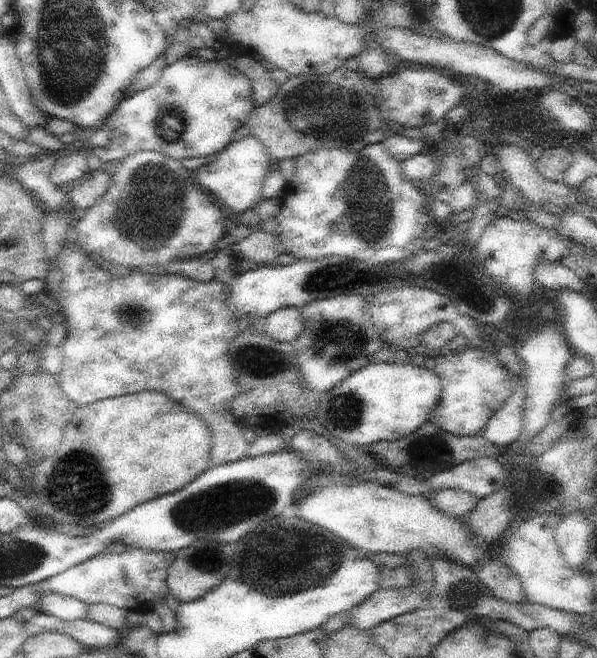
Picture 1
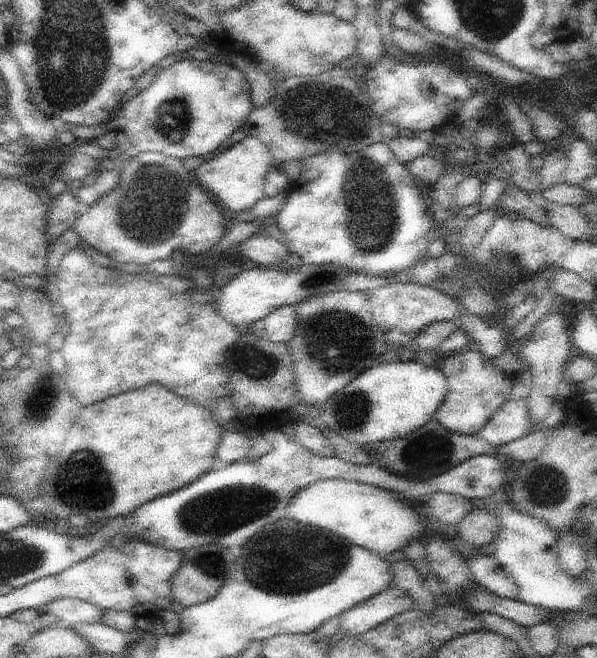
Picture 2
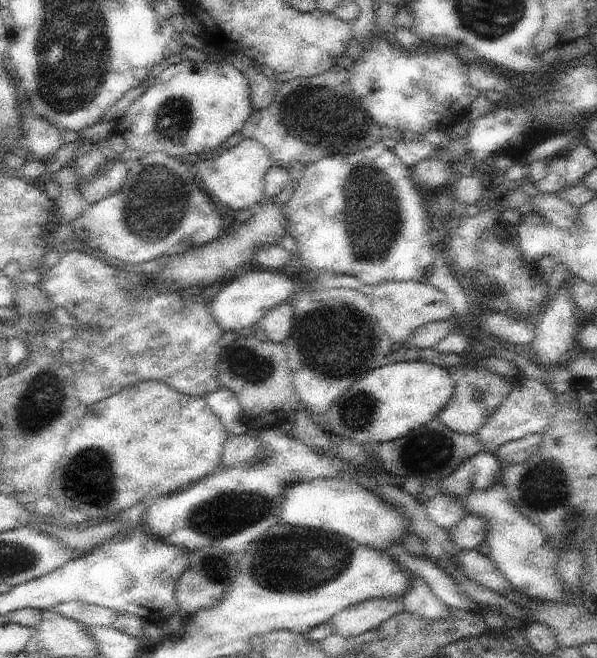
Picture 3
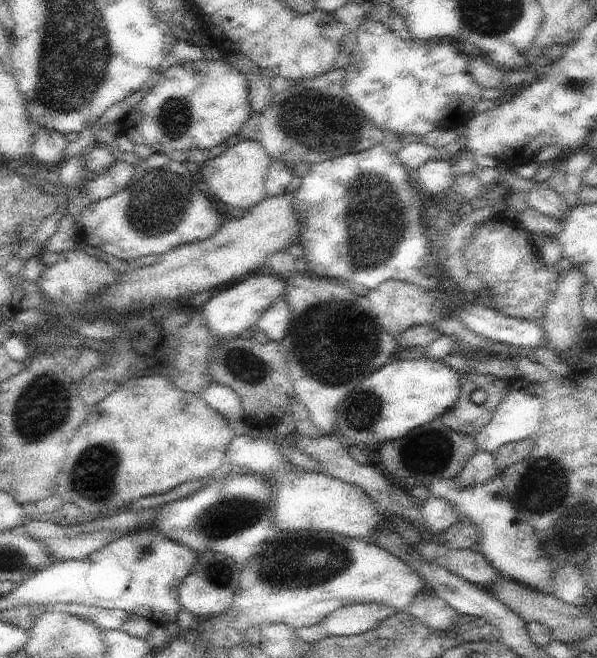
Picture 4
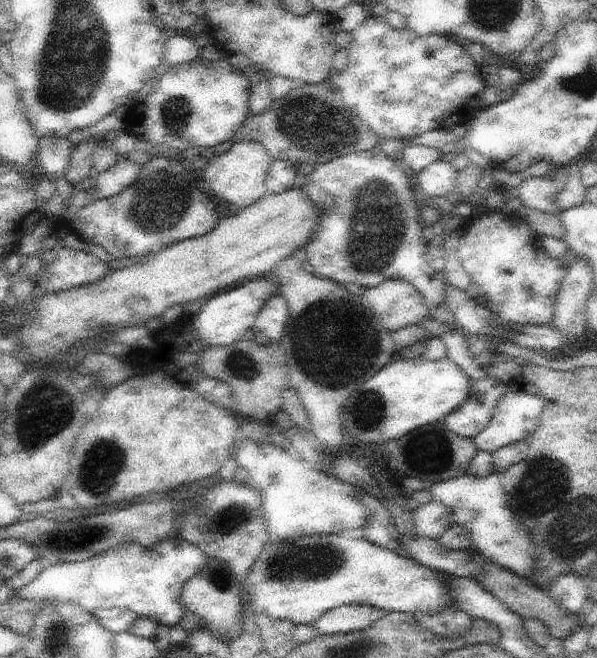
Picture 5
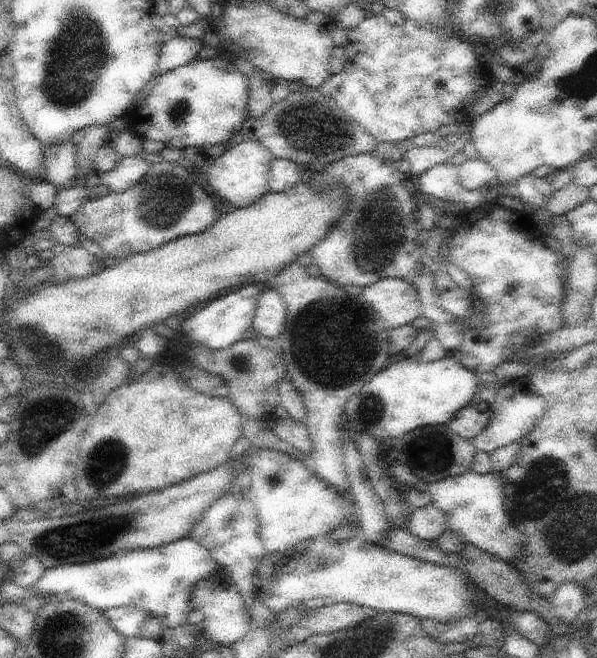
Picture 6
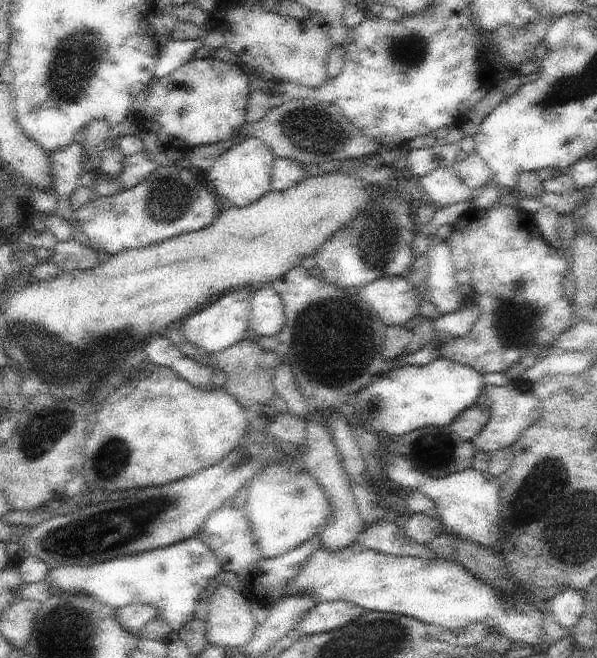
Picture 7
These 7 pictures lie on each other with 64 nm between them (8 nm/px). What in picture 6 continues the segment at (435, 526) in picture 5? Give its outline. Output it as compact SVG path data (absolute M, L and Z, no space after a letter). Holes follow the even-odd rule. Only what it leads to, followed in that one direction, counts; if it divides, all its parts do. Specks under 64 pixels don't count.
M433 502L419 509L411 509L408 530L418 538L436 541L447 528L446 512Z

